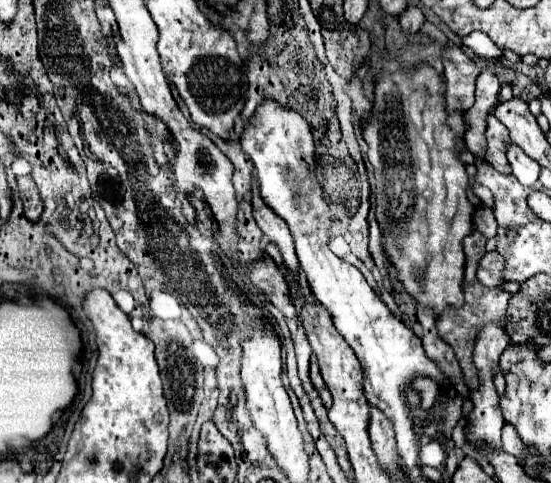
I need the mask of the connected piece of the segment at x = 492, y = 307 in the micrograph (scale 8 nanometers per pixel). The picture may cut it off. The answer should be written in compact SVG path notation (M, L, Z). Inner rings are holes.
M476 230L470 236L464 238L464 254L466 254L466 274L464 274L464 296L466 296L466 304L462 308L446 308L446 312L440 316L438 320L438 332L440 338L452 346L460 368L464 372L464 380L468 384L468 388L476 388L478 382L478 374L476 374L476 366L472 362L472 350L474 350L474 338L476 334L482 330L484 324L488 322L500 322L502 326L506 324L506 308L508 308L508 300L510 294L502 288L488 288L484 284L478 282L476 278L476 270L478 270L478 260L486 254L486 238Z

